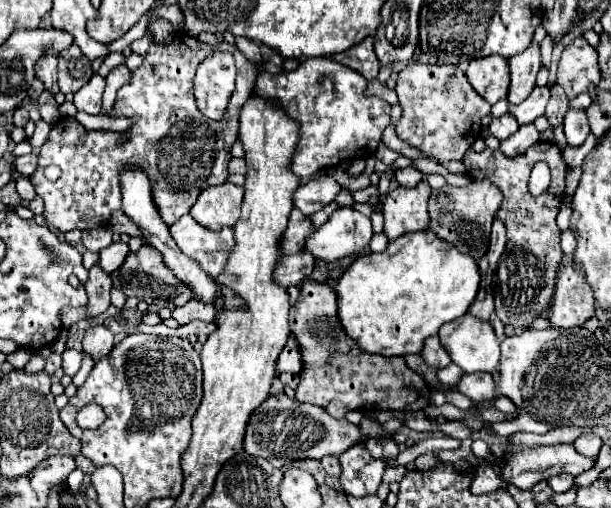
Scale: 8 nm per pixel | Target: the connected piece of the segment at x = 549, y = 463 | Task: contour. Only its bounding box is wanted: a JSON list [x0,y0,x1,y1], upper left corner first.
[499,437,595,489]

